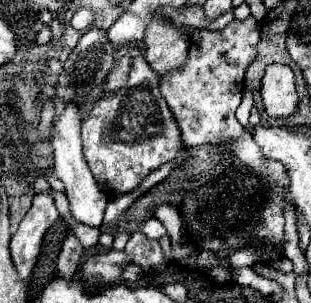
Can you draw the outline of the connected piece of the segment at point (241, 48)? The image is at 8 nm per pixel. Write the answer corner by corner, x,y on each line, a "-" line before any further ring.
255,16
247,20
233,20
221,32
211,30
197,30
191,36
189,58
185,68
171,72
171,76
161,78
161,94
167,100
171,112
175,114
181,136
187,148
211,144
211,146
229,146
231,152
253,170
265,170
269,178
285,186
289,184
287,172
279,162
265,162
261,156
259,146
253,142
251,132
241,126
235,118
235,110
243,98
243,76
251,60
257,56
257,42
259,42
261,24

